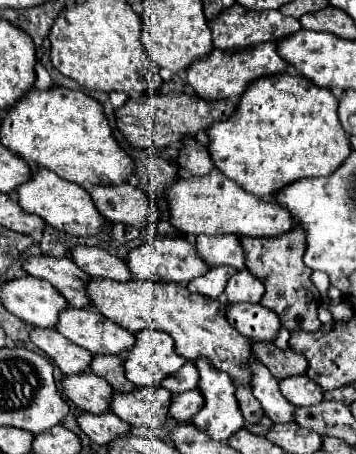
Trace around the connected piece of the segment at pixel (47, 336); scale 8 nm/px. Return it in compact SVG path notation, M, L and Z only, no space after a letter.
M34 327L30 331L30 339L40 351L44 351L60 367L64 375L80 375L90 369L92 355L86 349L68 341L56 329Z

